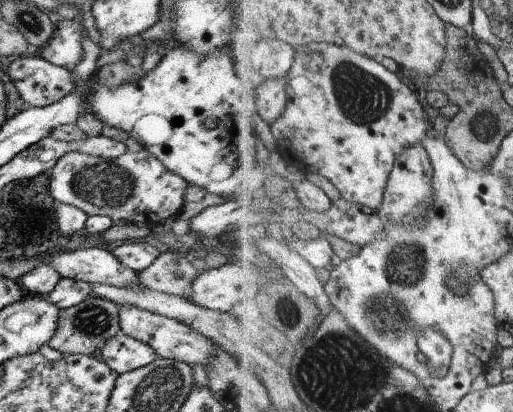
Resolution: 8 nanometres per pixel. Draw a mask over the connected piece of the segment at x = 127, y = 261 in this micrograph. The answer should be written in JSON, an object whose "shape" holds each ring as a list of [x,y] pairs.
{"shape":[[[134,240],[118,245],[111,254],[124,267],[139,272],[146,269],[159,252],[148,240]]]}

